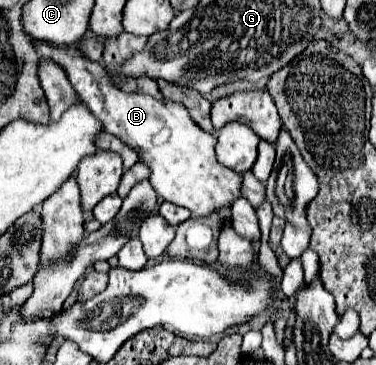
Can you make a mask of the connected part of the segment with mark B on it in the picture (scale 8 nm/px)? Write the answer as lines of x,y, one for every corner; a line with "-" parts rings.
69,74
69,78
79,98
87,102
91,114
103,122
103,130
123,140
139,154
139,160
149,166
149,182
161,200
191,210
191,216
207,216
221,206
231,206
233,200
239,198
241,176
217,162
213,150
215,136
195,126
185,106
167,98
157,100
141,92
125,94
111,82
111,78
85,80
85,76
79,74

